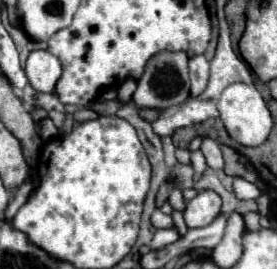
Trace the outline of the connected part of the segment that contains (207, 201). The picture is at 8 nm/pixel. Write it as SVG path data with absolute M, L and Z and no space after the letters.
M201 191L185 207L187 227L205 227L221 213L221 199L215 191Z

